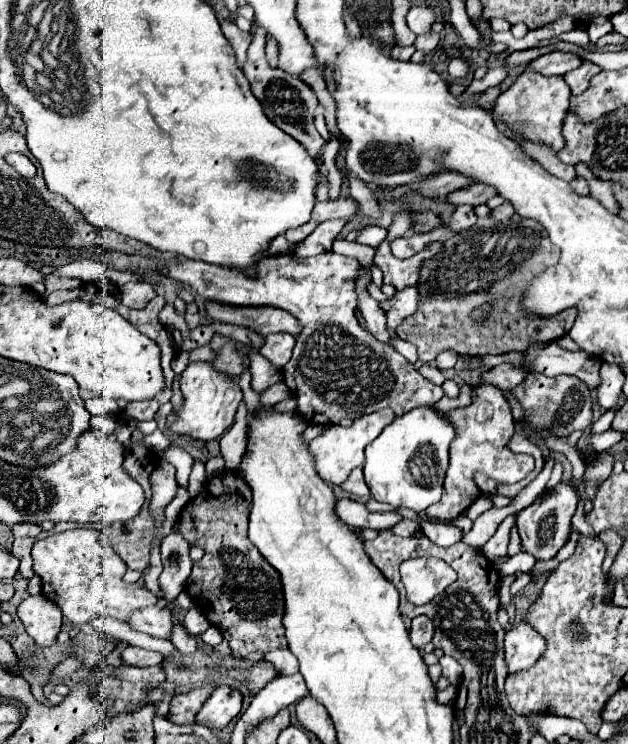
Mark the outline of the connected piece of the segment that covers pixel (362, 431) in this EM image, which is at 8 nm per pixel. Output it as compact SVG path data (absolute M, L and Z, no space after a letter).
M385 408L385 410L379 410L379 412L373 412L373 414L365 414L361 418L357 418L351 426L327 426L317 438L313 438L309 442L309 452L313 454L315 458L315 468L317 468L317 474L325 480L325 482L331 482L331 484L341 484L353 468L357 466L363 466L365 464L365 446L369 442L373 442L373 438L377 438L381 434L381 430L391 424L395 420L395 414L391 412L391 408Z

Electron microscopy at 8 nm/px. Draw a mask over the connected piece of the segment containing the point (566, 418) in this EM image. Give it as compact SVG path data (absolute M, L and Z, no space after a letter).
M529 372L511 394L519 400L525 414L525 420L519 422L521 430L539 442L545 442L549 436L567 438L573 432L589 428L593 422L593 394L589 386L575 376L547 378L539 372Z

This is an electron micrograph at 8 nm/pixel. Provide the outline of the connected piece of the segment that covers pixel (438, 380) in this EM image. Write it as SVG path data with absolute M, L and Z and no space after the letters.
M423 364L423 366L419 368L419 374L421 374L421 376L425 376L427 380L431 380L431 382L433 382L433 384L437 384L437 386L441 386L441 384L445 382L445 378L443 378L441 370L439 370L439 368L435 368L435 366L429 366L429 364Z

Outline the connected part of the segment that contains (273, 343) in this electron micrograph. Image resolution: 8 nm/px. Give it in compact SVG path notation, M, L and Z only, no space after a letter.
M281 332L281 334L265 336L265 344L261 346L259 354L263 354L275 368L281 370L291 358L291 350L293 350L293 336Z

